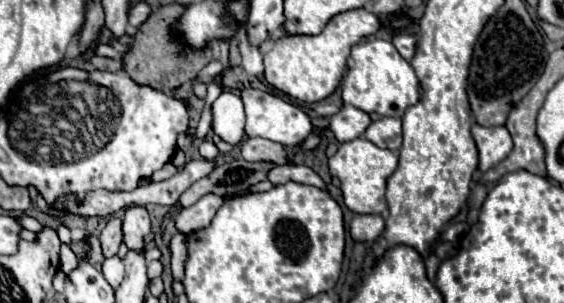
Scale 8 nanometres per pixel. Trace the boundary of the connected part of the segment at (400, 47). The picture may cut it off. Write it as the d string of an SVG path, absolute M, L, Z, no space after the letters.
M399 33L392 38L392 44L394 44L396 50L400 52L400 56L410 62L412 56L414 56L414 52L416 52L417 37L415 35Z

